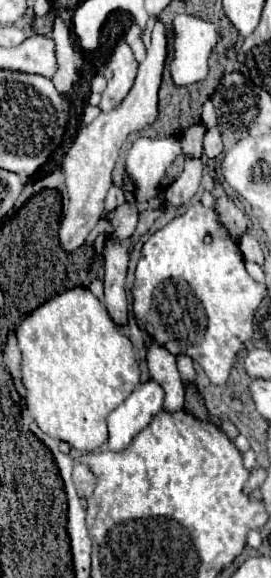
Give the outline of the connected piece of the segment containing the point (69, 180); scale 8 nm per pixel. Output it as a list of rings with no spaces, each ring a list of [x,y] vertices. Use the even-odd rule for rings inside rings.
[[[157,21],[151,31],[151,45],[147,49],[147,57],[139,65],[135,83],[131,91],[127,93],[127,97],[113,111],[99,113],[99,117],[93,123],[81,127],[73,145],[65,153],[61,171],[65,175],[65,183],[69,189],[69,205],[67,205],[67,211],[61,221],[61,229],[59,229],[61,247],[65,251],[75,251],[77,247],[81,247],[87,235],[97,225],[99,215],[103,211],[105,195],[109,187],[113,185],[111,173],[117,163],[119,149],[123,141],[127,139],[127,135],[131,133],[131,129],[143,129],[147,123],[153,123],[157,119],[157,91],[161,85],[165,59],[167,59],[167,29],[163,21]]]

